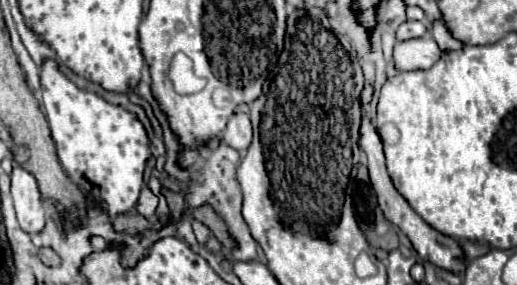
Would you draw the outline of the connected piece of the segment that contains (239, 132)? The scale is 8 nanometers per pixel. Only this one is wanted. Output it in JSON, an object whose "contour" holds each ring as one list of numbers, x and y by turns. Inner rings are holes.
{"contour":[[237,112,229,118,225,130,223,130,223,142,227,142,231,148,235,150,247,150,247,146,251,144,251,120,249,114]]}

